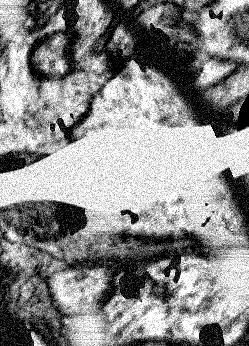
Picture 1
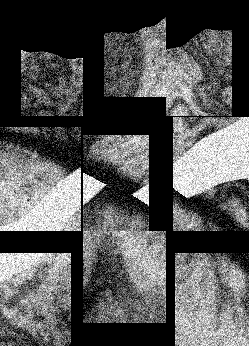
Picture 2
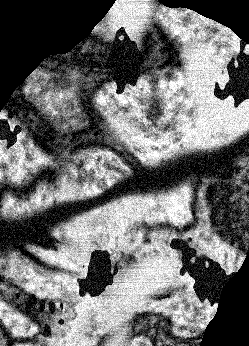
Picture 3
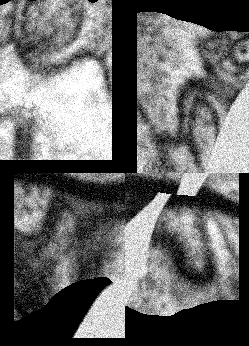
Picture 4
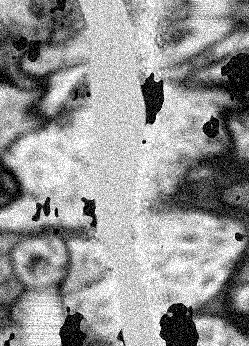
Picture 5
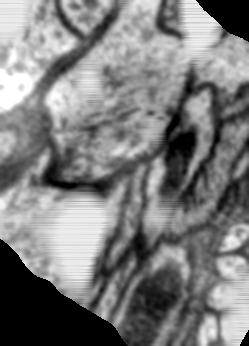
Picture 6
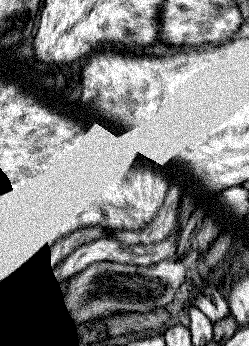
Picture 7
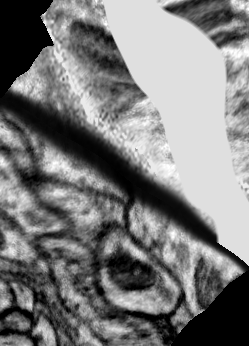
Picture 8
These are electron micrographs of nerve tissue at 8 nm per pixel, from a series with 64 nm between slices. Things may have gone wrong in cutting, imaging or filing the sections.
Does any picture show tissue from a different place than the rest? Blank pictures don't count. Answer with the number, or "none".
none

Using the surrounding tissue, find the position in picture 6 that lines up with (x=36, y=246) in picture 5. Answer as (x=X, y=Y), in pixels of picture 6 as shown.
(x=100, y=14)

